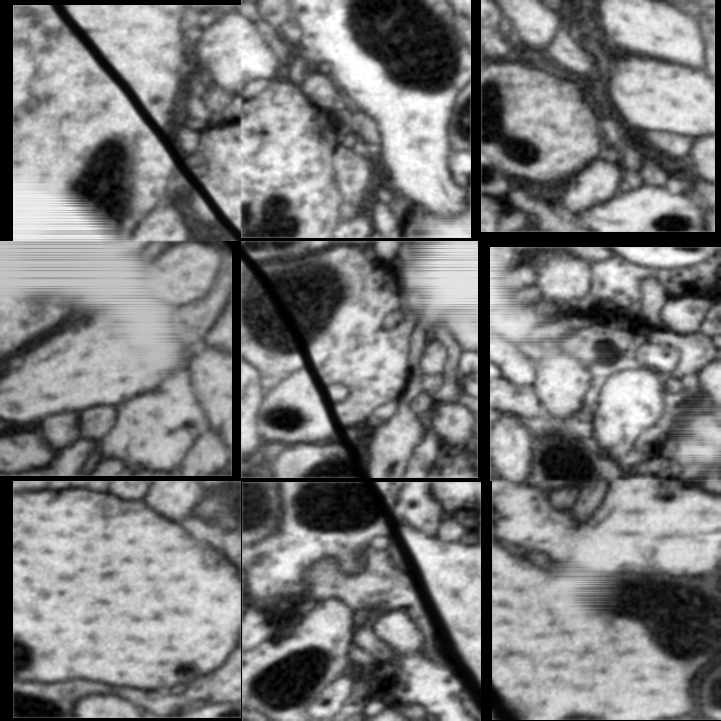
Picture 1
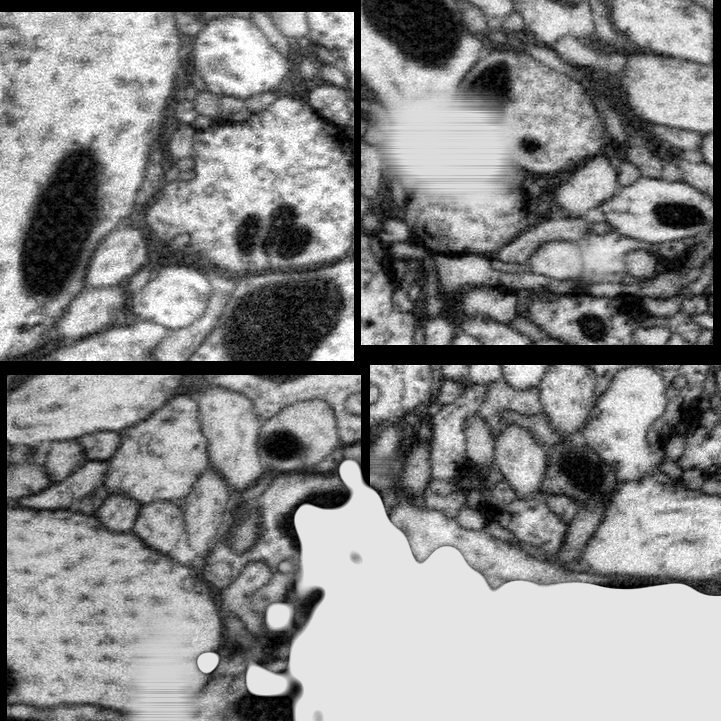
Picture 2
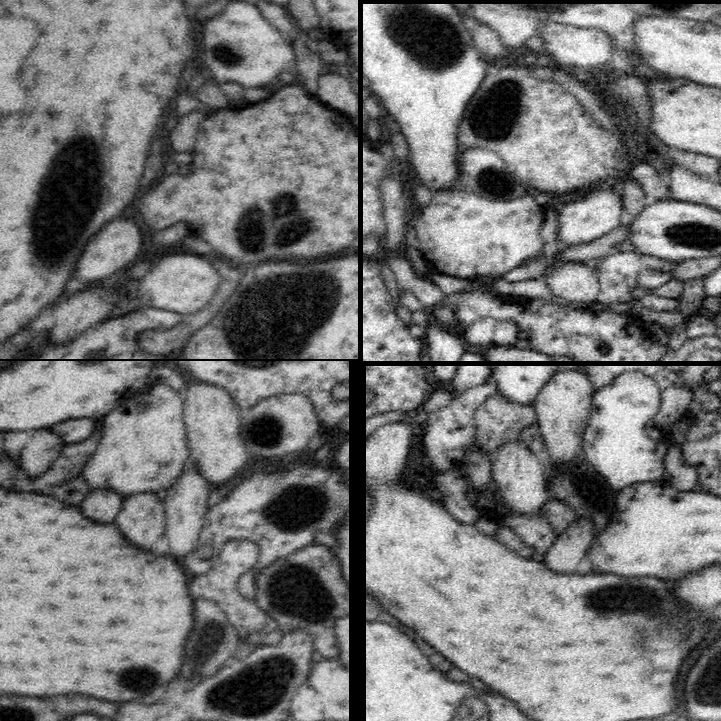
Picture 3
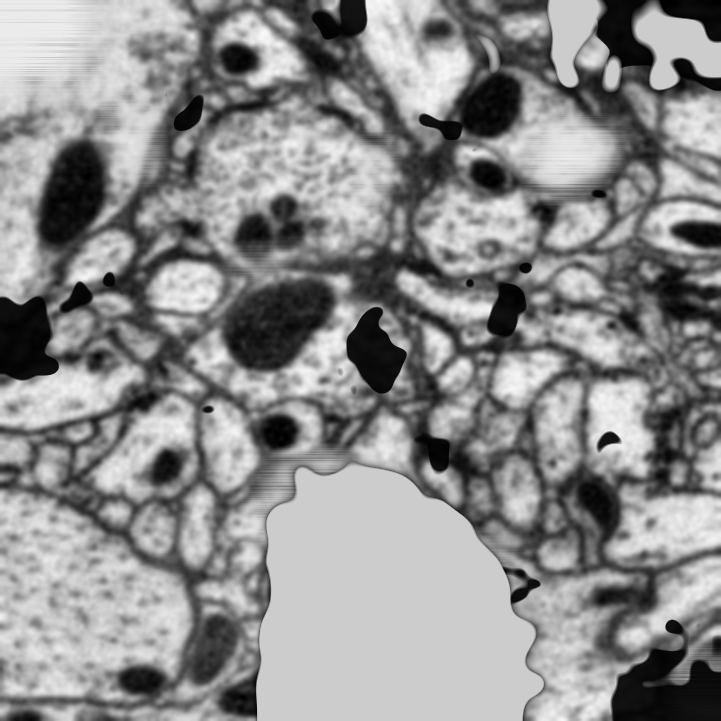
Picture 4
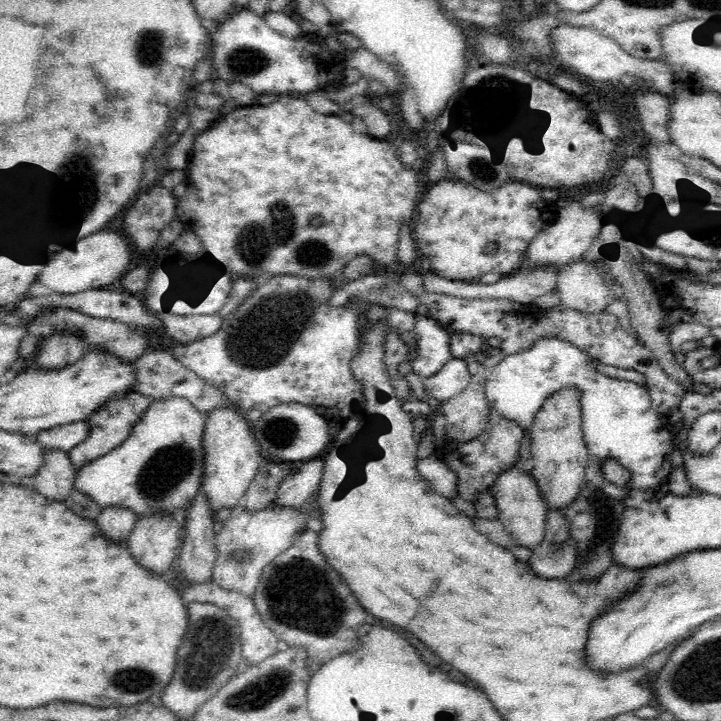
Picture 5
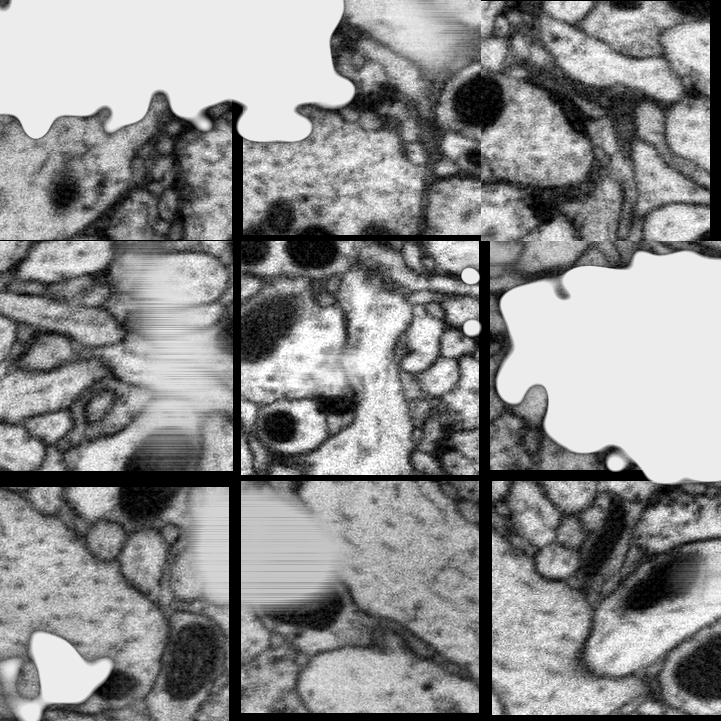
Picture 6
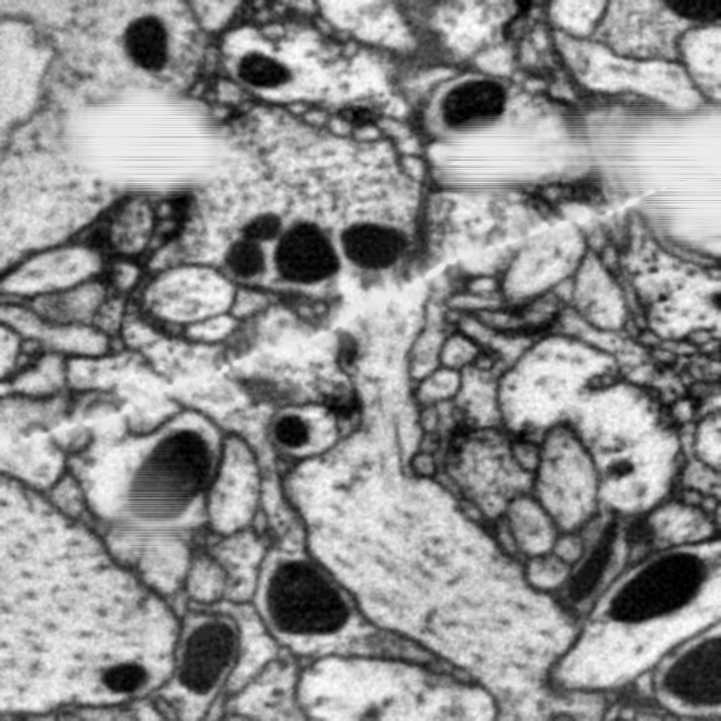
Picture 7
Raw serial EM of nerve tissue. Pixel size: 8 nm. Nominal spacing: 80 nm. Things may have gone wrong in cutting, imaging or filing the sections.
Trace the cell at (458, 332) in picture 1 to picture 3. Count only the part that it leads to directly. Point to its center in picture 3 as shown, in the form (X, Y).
(520, 375)

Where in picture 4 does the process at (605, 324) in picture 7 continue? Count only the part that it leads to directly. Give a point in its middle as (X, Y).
(577, 285)

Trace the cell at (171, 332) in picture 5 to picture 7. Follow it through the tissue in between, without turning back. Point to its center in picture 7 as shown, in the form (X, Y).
(213, 331)

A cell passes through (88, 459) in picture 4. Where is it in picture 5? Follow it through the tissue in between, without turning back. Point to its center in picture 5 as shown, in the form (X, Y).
(112, 424)

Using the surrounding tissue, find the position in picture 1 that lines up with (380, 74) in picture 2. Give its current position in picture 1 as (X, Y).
(374, 90)

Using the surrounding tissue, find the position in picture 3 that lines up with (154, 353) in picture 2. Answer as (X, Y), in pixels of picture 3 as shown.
(158, 340)

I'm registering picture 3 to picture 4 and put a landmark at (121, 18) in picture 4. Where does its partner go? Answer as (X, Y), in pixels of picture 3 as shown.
(118, 16)

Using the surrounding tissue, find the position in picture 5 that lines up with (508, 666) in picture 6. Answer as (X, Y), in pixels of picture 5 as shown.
(497, 672)

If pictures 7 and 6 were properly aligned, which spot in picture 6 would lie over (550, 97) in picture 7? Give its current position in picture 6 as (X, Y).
(545, 95)

